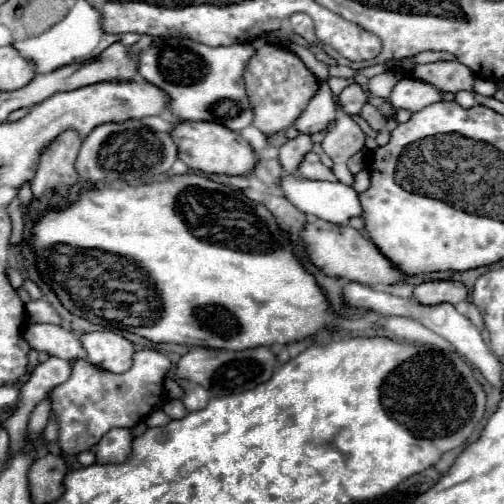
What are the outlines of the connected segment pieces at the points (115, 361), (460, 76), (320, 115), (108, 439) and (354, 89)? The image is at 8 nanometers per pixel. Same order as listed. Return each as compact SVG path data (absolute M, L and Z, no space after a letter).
M101 330L81 336L89 362L105 368L107 372L125 372L133 364L133 344L117 332Z
M435 62L435 64L417 66L417 68L411 68L411 66L403 64L401 68L405 72L409 72L411 78L429 82L435 88L439 88L441 92L451 92L451 94L457 94L461 90L475 92L473 90L475 74L459 62Z
M321 82L319 92L311 98L311 102L303 110L303 114L295 120L293 128L297 132L305 132L305 134L323 132L329 126L329 122L335 118L335 110L337 110L337 104L333 100L331 88L327 82Z
M115 428L109 430L99 444L95 446L95 454L97 454L97 462L99 464L121 464L127 460L131 446L133 446L133 430L129 428Z
M351 84L339 94L339 106L347 114L359 114L367 102L369 102L369 96L359 84Z

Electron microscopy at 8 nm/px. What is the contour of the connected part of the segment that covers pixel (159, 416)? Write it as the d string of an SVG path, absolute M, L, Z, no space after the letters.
M157 410L157 412L153 412L153 414L149 414L147 418L145 418L145 424L147 426L165 426L165 424L169 424L169 416L163 412L163 410Z

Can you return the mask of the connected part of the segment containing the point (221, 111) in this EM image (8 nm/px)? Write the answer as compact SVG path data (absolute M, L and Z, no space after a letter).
M161 38L139 54L139 76L161 88L167 96L167 110L181 122L215 122L229 130L241 130L251 124L253 110L243 86L243 70L255 54L251 44L231 44L211 48L187 38Z

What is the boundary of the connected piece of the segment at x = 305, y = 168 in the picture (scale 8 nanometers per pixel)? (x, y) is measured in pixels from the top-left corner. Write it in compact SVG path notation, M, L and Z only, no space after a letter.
M309 152L303 162L299 164L299 170L297 170L299 176L307 178L307 180L337 180L335 174L331 172L331 168L323 166L323 162L319 160L319 156L315 152Z

